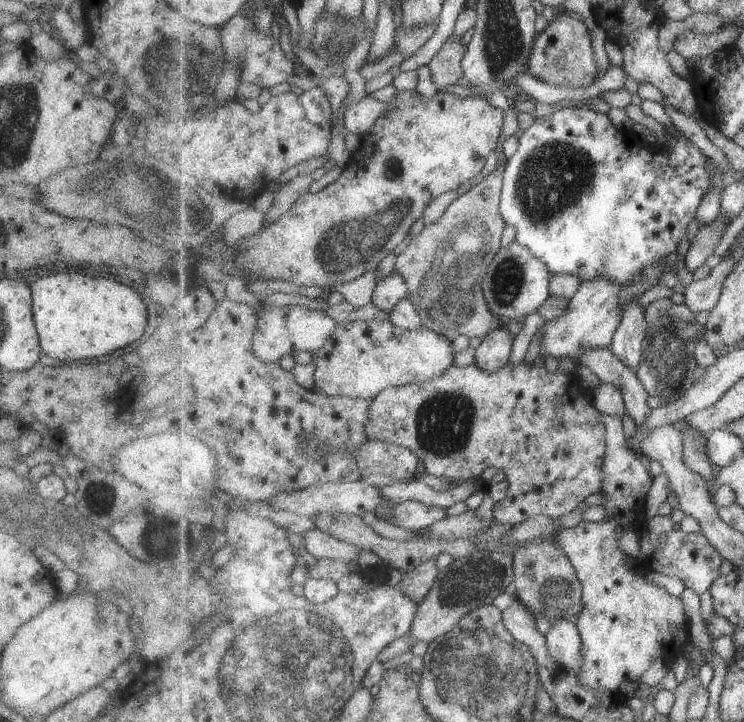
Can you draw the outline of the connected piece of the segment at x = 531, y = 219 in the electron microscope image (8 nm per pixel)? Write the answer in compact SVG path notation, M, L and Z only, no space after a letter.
M572 104L568 108L559 108L553 114L538 118L531 128L528 128L519 138L519 147L515 154L507 161L504 170L504 185L502 186L502 199L500 211L507 224L512 224L516 230L515 238L527 245L532 254L538 256L548 264L551 274L565 273L577 275L582 282L597 278L599 275L609 277L617 284L632 283L639 275L644 273L645 268L657 263L664 263L664 258L677 250L683 235L687 235L688 226L696 217L698 208L703 202L704 196L710 191L711 177L716 171L710 159L679 133L680 138L673 136L673 130L668 130L669 151L663 152L662 148L647 148L631 132L616 127L607 113L598 113L585 107Z

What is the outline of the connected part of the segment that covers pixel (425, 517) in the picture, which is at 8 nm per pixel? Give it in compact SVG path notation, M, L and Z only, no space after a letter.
M405 501L395 504L390 516L385 520L406 529L424 531L447 516L446 508L421 501Z

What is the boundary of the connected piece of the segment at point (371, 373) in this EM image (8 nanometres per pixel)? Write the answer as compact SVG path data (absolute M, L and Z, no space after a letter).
M388 321L338 323L331 344L315 356L316 386L327 395L374 399L389 387L402 387L442 377L456 362L451 340L427 327L404 329Z

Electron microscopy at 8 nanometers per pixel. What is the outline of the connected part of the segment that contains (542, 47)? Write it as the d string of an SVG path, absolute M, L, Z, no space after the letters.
M558 13L537 35L526 72L546 83L563 88L587 88L598 79L598 64L588 24L570 15Z

